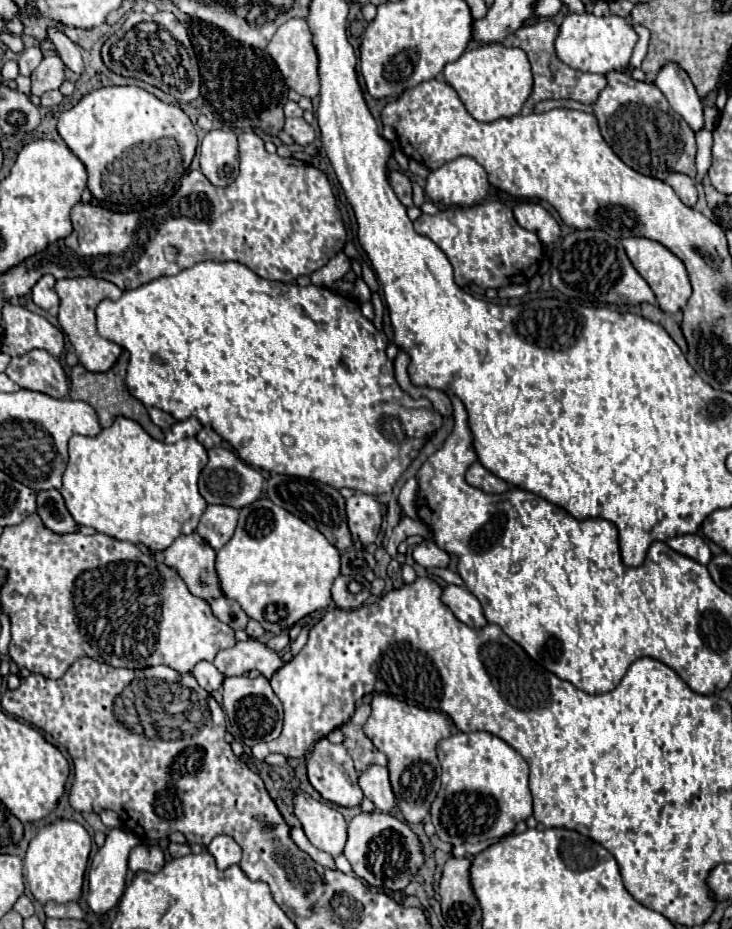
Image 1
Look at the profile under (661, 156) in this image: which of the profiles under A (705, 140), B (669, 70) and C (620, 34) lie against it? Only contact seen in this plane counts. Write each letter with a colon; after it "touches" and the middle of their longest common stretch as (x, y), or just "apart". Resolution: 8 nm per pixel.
A: touches (695, 156)
B: touches (672, 107)
C: touches (615, 69)

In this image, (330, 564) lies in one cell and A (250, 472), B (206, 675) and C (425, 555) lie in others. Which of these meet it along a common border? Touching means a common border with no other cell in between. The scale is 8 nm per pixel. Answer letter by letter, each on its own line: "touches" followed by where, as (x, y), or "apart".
A: touches (251, 502)
B: apart
C: apart

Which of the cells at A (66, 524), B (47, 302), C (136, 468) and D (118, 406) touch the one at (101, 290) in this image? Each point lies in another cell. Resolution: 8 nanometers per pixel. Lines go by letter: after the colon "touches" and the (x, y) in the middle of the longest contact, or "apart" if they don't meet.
A: apart
B: touches (57, 294)
C: apart
D: touches (100, 372)

